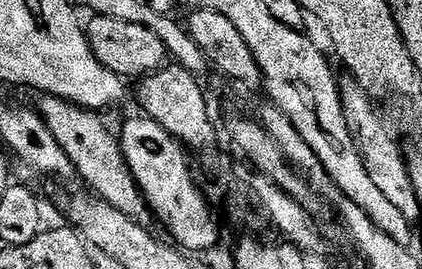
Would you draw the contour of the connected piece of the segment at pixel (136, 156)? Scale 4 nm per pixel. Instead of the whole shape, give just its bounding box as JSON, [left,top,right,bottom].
[119,111,218,253]

